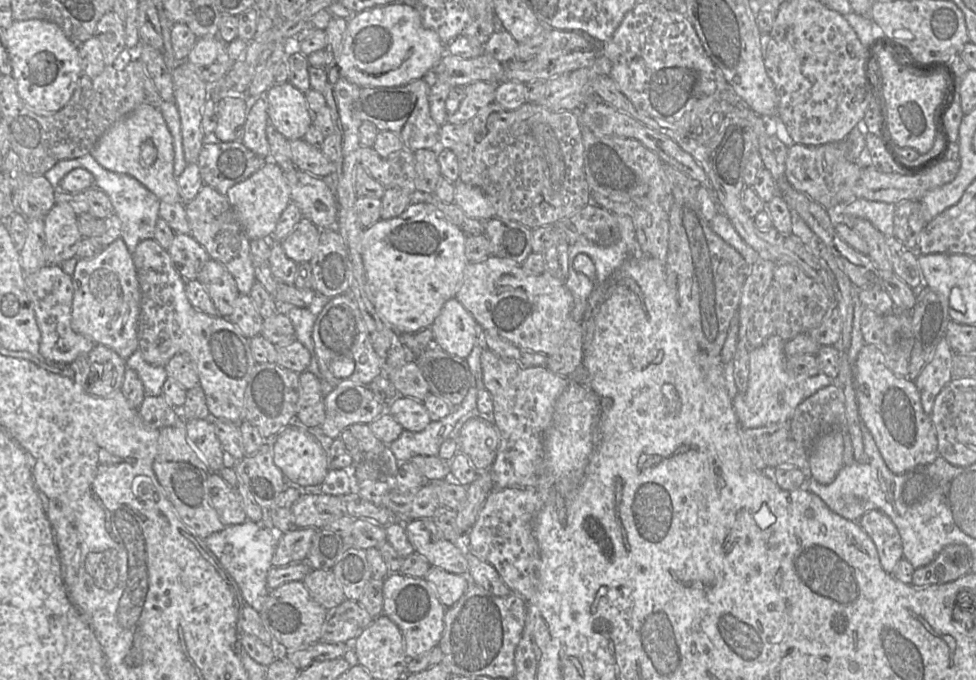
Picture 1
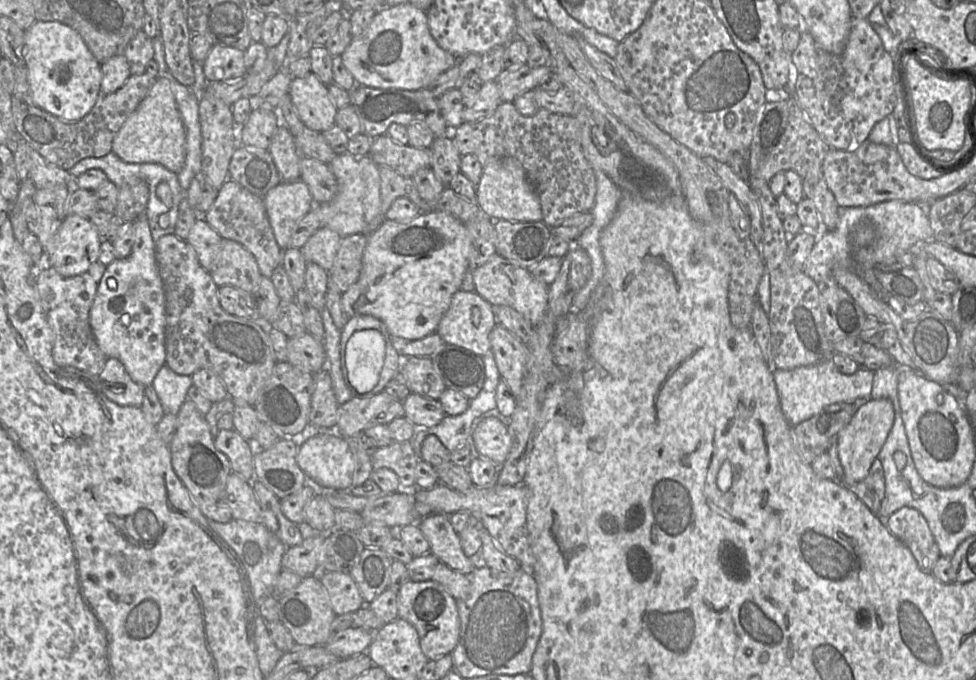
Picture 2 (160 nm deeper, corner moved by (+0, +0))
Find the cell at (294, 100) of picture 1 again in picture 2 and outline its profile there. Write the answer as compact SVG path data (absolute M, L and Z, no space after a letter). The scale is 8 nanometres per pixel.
M309 73L302 78L293 78L288 95L302 123L309 129L322 132L335 125L338 109L330 99L327 85Z

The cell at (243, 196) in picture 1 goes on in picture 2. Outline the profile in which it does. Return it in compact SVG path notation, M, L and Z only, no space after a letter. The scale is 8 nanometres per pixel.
M301 180L282 181L262 200L278 245L282 249L289 248L296 226L315 206L308 186Z

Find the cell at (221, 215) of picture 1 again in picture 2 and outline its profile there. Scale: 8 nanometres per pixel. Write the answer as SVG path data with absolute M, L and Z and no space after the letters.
M228 179L218 190L211 208L202 217L222 239L243 245L254 256L262 276L271 278L274 269L281 265L283 249L275 239L262 198L237 182Z

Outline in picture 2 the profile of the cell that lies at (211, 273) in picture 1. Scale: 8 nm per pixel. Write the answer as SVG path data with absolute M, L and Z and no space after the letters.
M223 239L217 251L216 264L209 272L218 287L233 286L252 292L262 275L254 256L240 243Z

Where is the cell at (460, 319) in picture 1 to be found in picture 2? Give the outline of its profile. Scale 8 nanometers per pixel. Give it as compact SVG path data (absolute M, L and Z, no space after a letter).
M459 289L452 297L436 332L444 343L470 350L476 355L484 356L491 350L489 335L496 325L493 306L477 292L465 292Z

